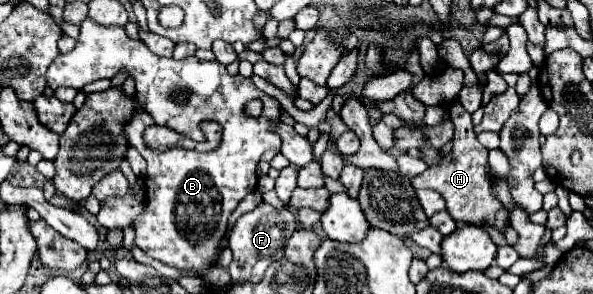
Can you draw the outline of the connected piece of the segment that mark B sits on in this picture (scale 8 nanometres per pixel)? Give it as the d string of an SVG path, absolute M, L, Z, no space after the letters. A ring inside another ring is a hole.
M86 19L80 25L80 35L76 39L76 47L70 53L58 55L52 65L46 71L46 83L52 89L58 87L72 87L82 89L82 85L88 85L98 79L112 79L124 71L128 77L136 83L136 111L124 125L126 139L130 147L134 147L148 163L146 167L146 211L136 219L136 239L134 243L148 253L150 257L186 271L198 271L206 273L212 267L212 259L218 253L218 243L226 233L228 217L238 207L238 203L256 189L258 175L256 165L264 151L268 149L280 149L280 135L276 133L276 123L280 123L282 107L274 97L264 95L250 79L242 75L228 75L226 67L216 61L200 61L198 57L186 57L180 61L174 61L170 57L158 57L154 55L140 39L130 39L124 31L124 27L104 27L92 19ZM252 99L262 99L264 103L264 115L260 117L248 117L244 113L244 105ZM188 119L212 119L222 125L224 137L218 149L210 153L196 153L196 151L184 151L184 149L168 149L168 151L152 151L144 145L144 129L150 125L168 125L168 123L184 123L184 129L188 129Z

